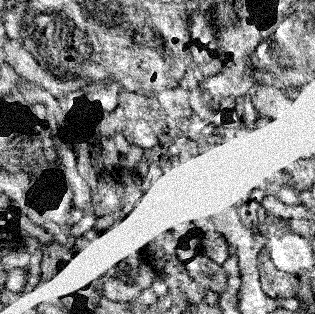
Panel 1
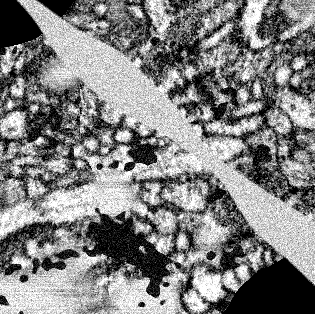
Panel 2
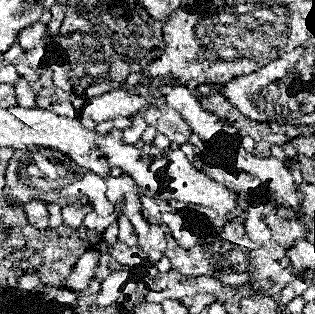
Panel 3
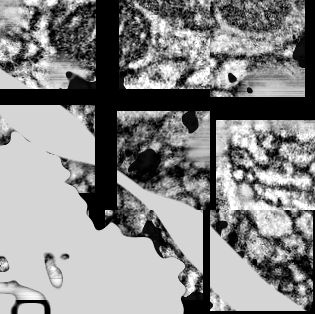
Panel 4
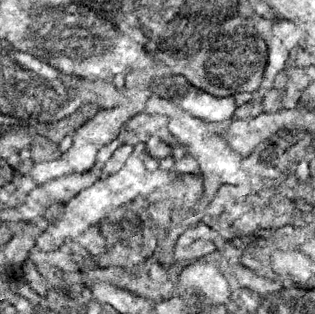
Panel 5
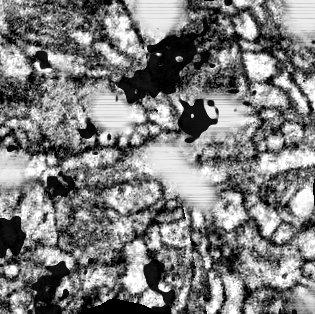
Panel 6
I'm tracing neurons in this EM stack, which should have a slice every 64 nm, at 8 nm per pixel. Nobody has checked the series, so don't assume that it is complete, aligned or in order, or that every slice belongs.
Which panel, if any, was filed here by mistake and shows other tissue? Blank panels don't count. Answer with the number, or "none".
none

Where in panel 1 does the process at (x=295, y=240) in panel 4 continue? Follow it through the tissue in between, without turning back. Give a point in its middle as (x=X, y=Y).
(x=305, y=295)

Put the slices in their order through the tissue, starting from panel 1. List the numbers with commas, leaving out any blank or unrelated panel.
1, 4, 5, 3, 2, 6

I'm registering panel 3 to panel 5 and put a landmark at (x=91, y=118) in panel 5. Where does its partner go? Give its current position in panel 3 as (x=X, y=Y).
(x=222, y=117)

